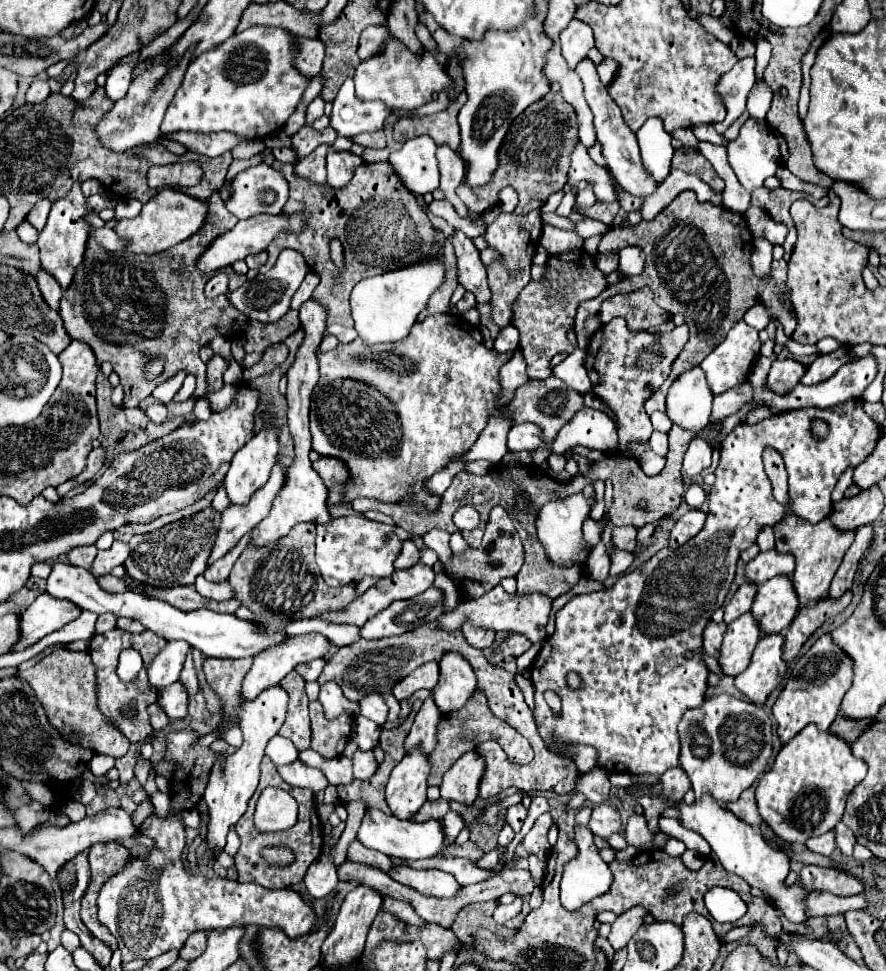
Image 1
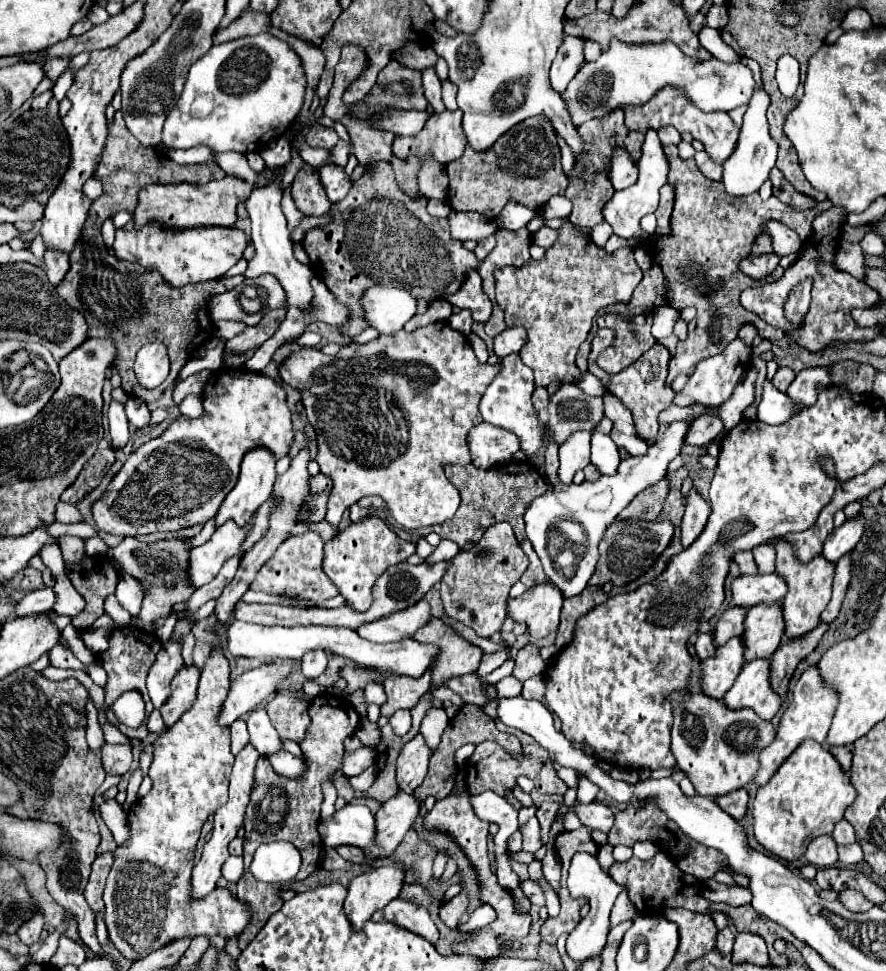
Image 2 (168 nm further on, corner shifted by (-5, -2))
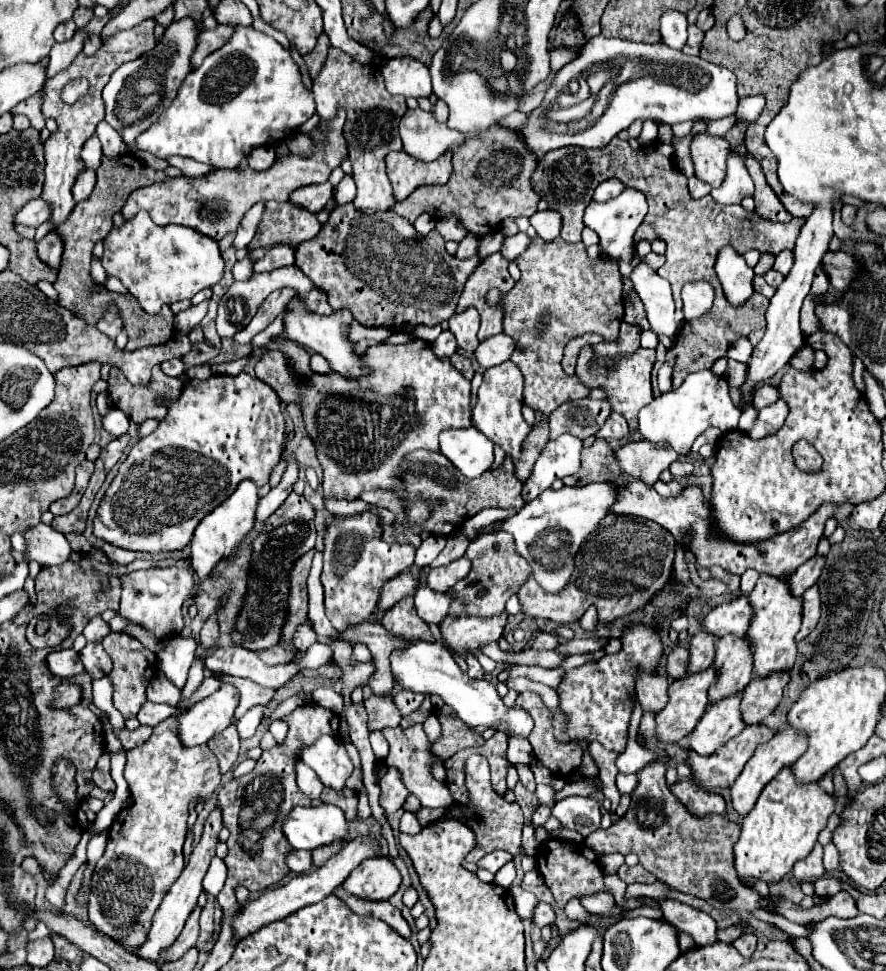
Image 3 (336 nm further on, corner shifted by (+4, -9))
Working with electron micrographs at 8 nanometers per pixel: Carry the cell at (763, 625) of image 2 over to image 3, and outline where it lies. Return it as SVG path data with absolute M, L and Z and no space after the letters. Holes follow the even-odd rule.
M724 636L716 640L716 656L712 666L718 670L716 684L710 686L708 704L720 702L732 694L744 690L752 680L752 650L746 644L746 638Z

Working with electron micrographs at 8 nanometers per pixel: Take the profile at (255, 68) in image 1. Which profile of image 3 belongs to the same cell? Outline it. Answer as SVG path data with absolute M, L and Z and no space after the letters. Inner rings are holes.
M236 26L232 38L186 76L172 106L136 138L134 150L148 150L158 158L186 156L214 168L238 168L252 148L284 140L314 112L314 98L302 84L290 52L252 26Z

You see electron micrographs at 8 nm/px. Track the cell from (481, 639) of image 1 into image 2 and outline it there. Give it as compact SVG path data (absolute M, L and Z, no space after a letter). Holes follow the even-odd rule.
M507 521L493 523L473 549L459 551L451 559L451 565L441 579L441 599L445 605L445 613L463 621L479 637L491 639L495 633L501 631L501 625L507 617L505 607L509 589L515 581L521 579L527 565L529 559L515 539L511 525Z

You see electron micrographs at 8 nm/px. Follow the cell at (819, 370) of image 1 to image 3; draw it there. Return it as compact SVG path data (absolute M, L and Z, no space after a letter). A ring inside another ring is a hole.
M778 400L766 408L760 410L758 414L758 422L754 422L754 426L746 432L750 438L764 438L764 436L770 436L774 432L778 432L778 428L784 424L788 416L788 408L786 408L786 402Z

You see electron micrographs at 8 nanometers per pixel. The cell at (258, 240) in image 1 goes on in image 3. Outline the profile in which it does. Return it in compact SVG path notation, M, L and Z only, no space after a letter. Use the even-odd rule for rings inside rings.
M138 212L136 218L126 220L120 228L114 226L110 230L110 234L104 238L102 266L104 266L106 274L116 276L128 288L128 292L138 300L142 310L146 310L146 314L152 314L152 316L158 314L162 310L162 306L166 306L166 304L170 306L178 300L192 298L196 292L218 284L224 274L224 260L222 260L216 240L212 240L192 228L186 228L186 226L174 226L174 224L156 226L146 212Z

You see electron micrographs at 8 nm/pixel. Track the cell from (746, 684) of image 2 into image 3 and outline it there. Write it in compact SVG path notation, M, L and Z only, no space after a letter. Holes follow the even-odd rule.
M734 694L722 702L712 704L694 732L686 740L686 748L694 750L700 756L714 754L730 738L734 738L746 724L740 716L740 694Z

